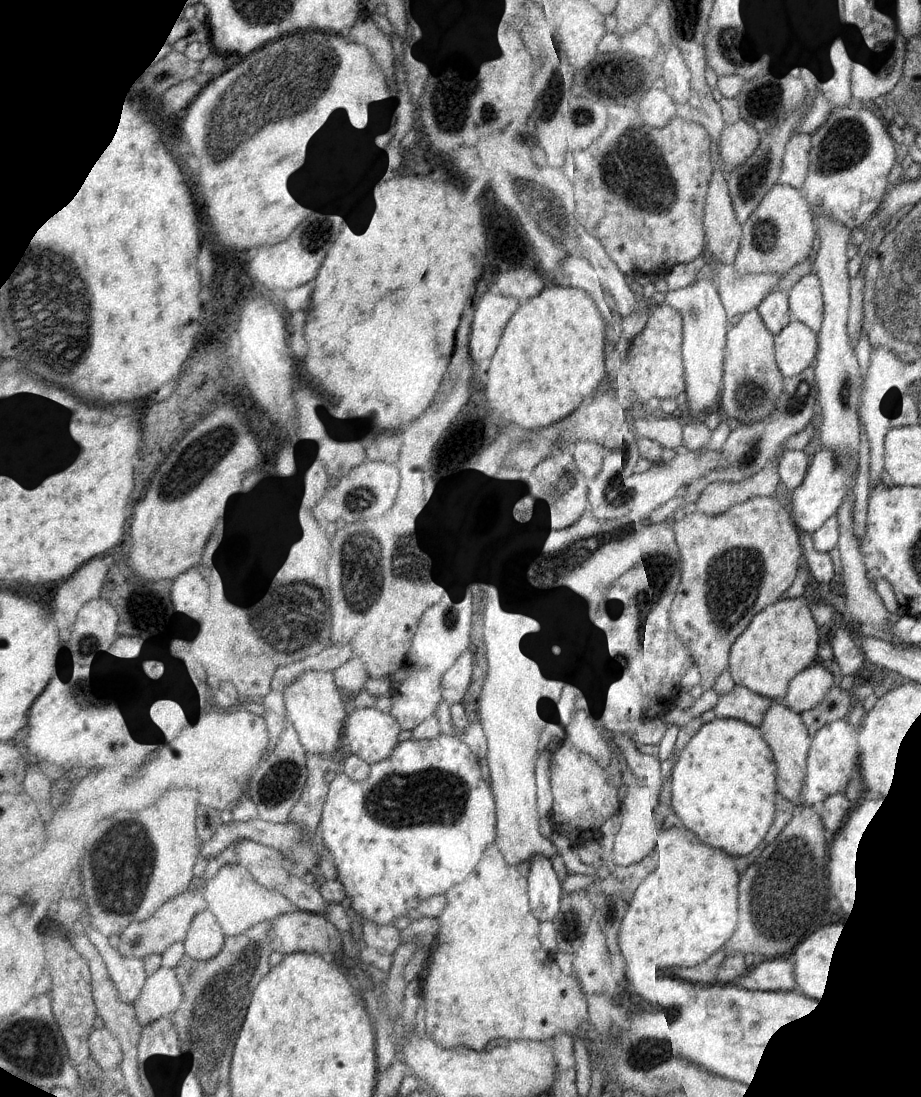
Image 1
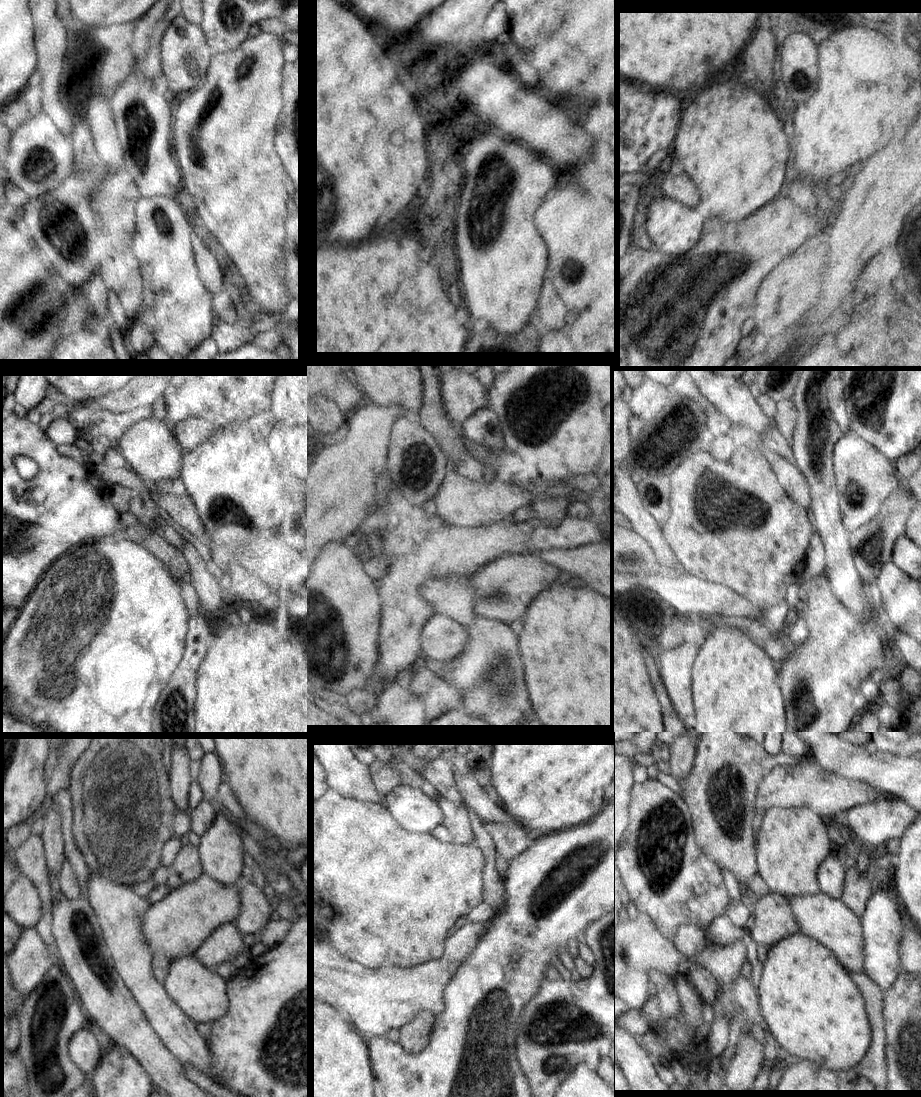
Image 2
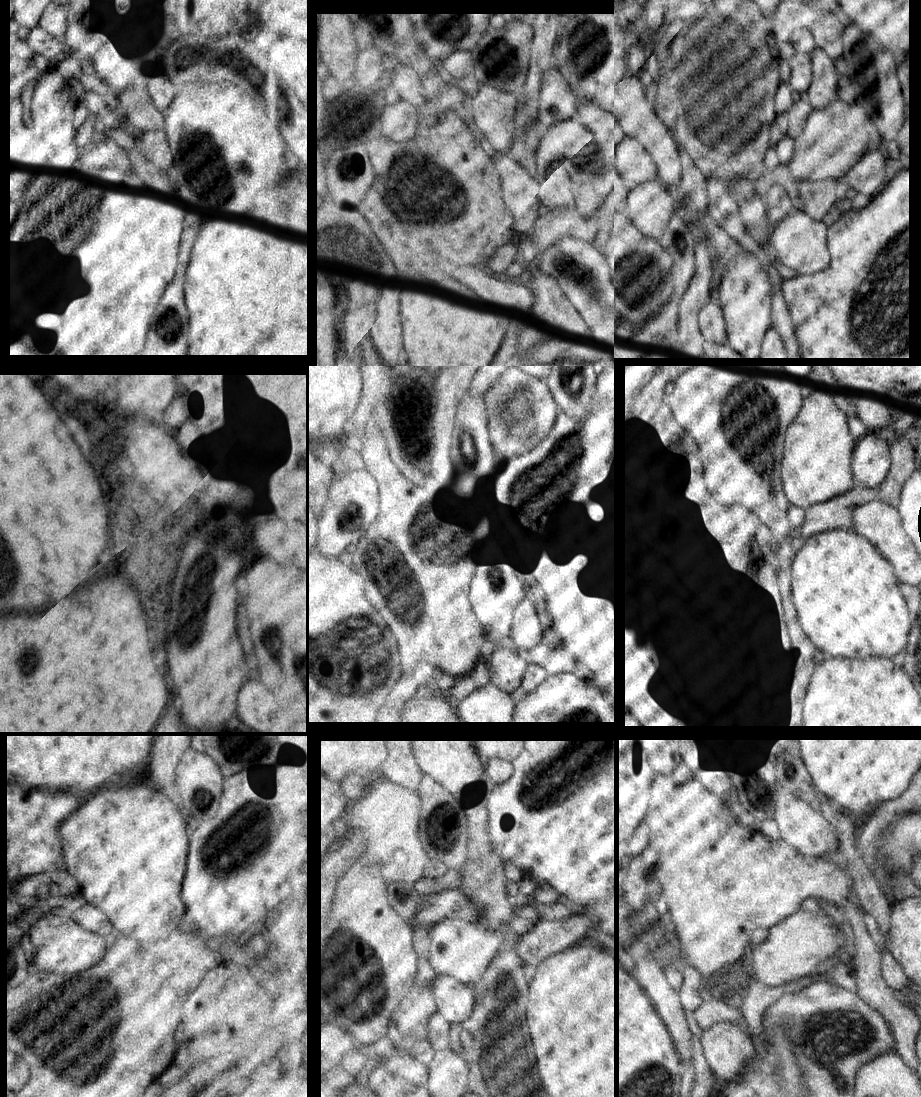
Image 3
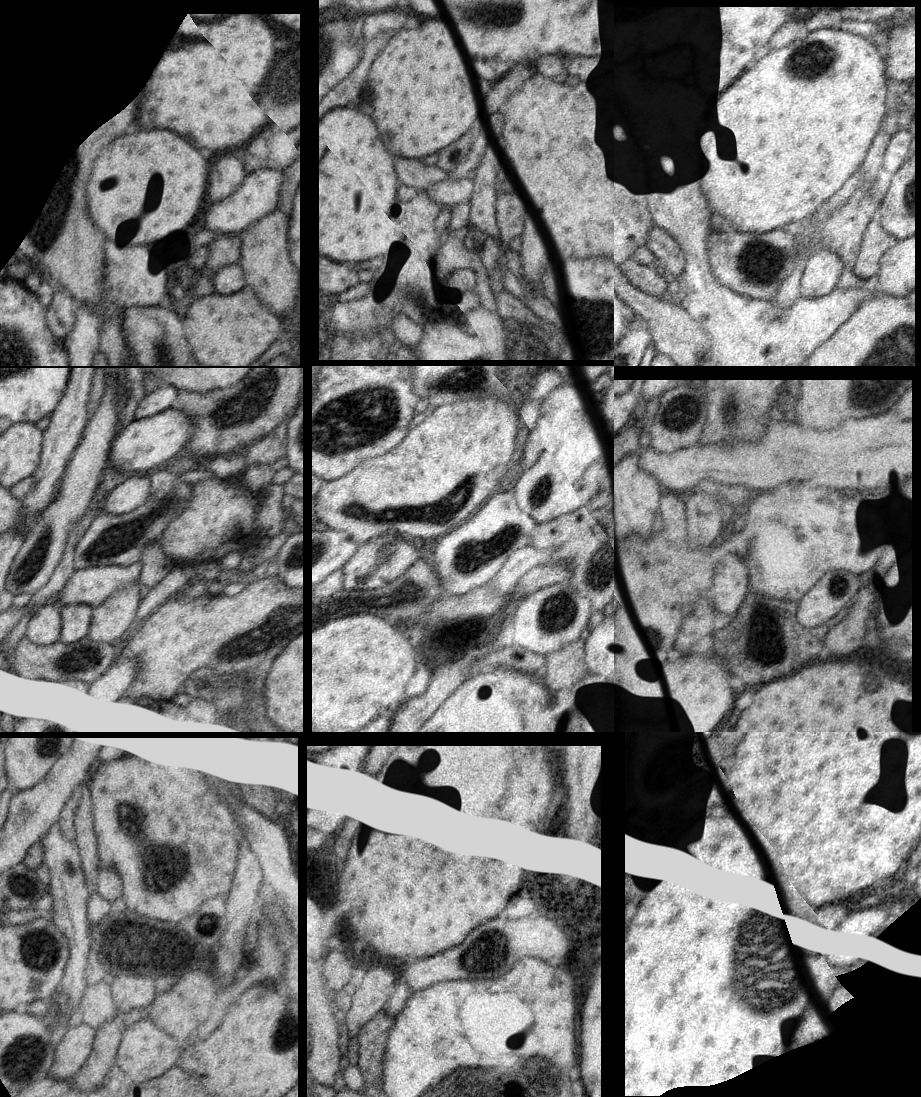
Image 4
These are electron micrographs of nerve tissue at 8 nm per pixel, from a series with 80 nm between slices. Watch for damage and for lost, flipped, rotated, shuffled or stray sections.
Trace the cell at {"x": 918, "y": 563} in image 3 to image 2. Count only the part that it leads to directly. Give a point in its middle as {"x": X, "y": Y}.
{"x": 831, "y": 921}

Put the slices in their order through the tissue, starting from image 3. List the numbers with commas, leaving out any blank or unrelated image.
3, 1, 2, 4

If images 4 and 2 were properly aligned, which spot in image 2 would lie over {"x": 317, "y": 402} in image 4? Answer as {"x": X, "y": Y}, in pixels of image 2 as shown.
{"x": 694, "y": 831}

